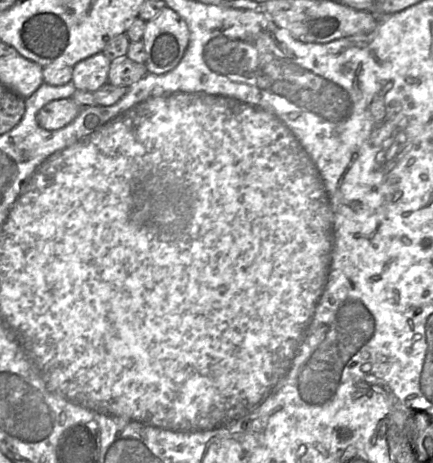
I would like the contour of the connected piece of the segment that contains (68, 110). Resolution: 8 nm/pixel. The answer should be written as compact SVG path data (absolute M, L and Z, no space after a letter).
M72 98L53 100L39 110L37 122L45 130L59 130L72 122L80 110Z

